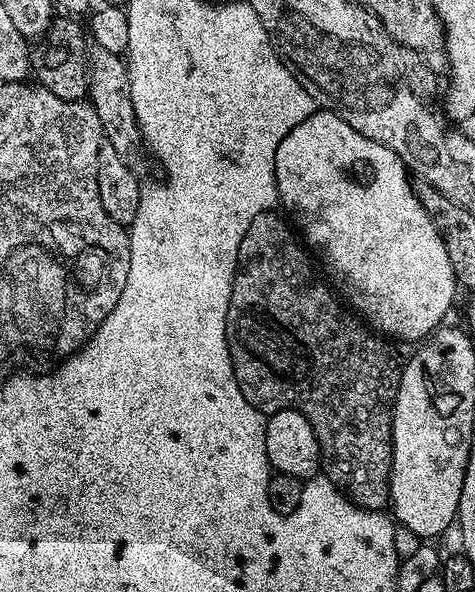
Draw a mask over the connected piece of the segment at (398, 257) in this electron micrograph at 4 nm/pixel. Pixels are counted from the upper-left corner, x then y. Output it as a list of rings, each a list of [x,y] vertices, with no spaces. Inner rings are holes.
[[[313,110],[306,118],[306,122],[298,122],[298,126],[294,126],[288,131],[286,138],[282,138],[282,142],[278,142],[278,150],[274,154],[274,178],[276,179],[276,195],[282,208],[284,204],[285,209],[283,208],[283,211],[295,221],[298,228],[298,223],[300,223],[301,229],[299,228],[299,231],[302,233],[302,236],[302,231],[304,231],[305,236],[303,236],[303,239],[305,241],[308,239],[316,247],[317,254],[324,259],[325,266],[332,271],[332,276],[336,279],[337,285],[335,284],[335,287],[339,289],[342,296],[342,291],[344,291],[345,297],[343,296],[343,299],[377,333],[383,334],[393,341],[416,340],[415,342],[420,342],[431,336],[437,328],[445,323],[444,315],[451,310],[452,299],[456,296],[456,288],[458,289],[454,266],[450,266],[450,254],[446,254],[444,237],[436,229],[436,223],[432,220],[431,214],[424,209],[424,203],[420,201],[417,189],[415,187],[412,189],[413,181],[410,179],[410,173],[405,168],[402,158],[398,158],[398,154],[394,150],[382,146],[382,142],[374,142],[370,138],[366,138],[366,134],[358,134],[358,130],[354,130],[354,126],[350,126],[345,120],[338,118],[338,114],[323,110]]]

